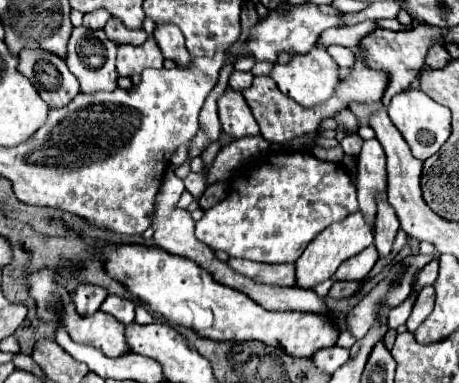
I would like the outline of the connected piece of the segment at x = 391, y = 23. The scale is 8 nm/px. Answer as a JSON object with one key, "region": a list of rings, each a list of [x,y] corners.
{"region":[[[396,18],[393,19],[378,19],[376,20],[376,24],[378,27],[391,30],[391,31],[405,31],[405,30],[411,30],[414,27],[412,24],[408,26],[404,26],[398,22]]]}

